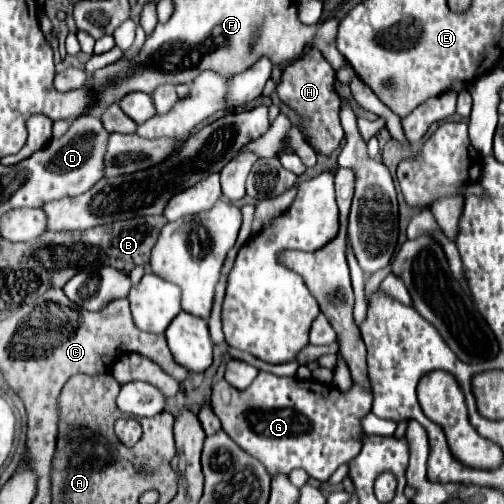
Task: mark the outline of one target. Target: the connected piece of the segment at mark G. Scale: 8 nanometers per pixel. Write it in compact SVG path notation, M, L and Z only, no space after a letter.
M259 372L255 384L251 384L247 390L237 390L225 380L219 380L213 386L211 408L221 420L223 430L229 434L229 438L249 456L257 458L267 468L271 478L277 474L289 474L295 468L303 468L311 478L327 482L341 464L347 464L359 454L363 446L361 420L371 412L371 396L363 392L363 388L355 388L355 384L347 394L341 394L335 386L321 384L313 378L299 380L297 376L289 378Z

